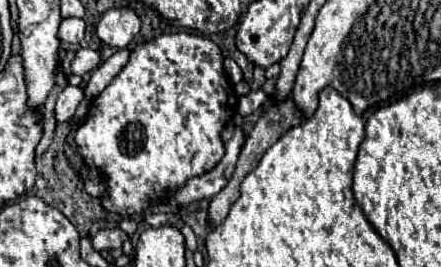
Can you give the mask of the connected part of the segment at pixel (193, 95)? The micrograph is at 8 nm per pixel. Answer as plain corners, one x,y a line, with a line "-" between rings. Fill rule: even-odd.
189,33
159,35
131,51
129,63
109,83
109,87
93,99
87,121
77,129
77,151
87,165
99,167
107,175
109,199
103,199
107,211
141,213
153,193
175,189
195,175
213,169
225,149
221,131
237,111
237,95
223,69
221,49
205,37

